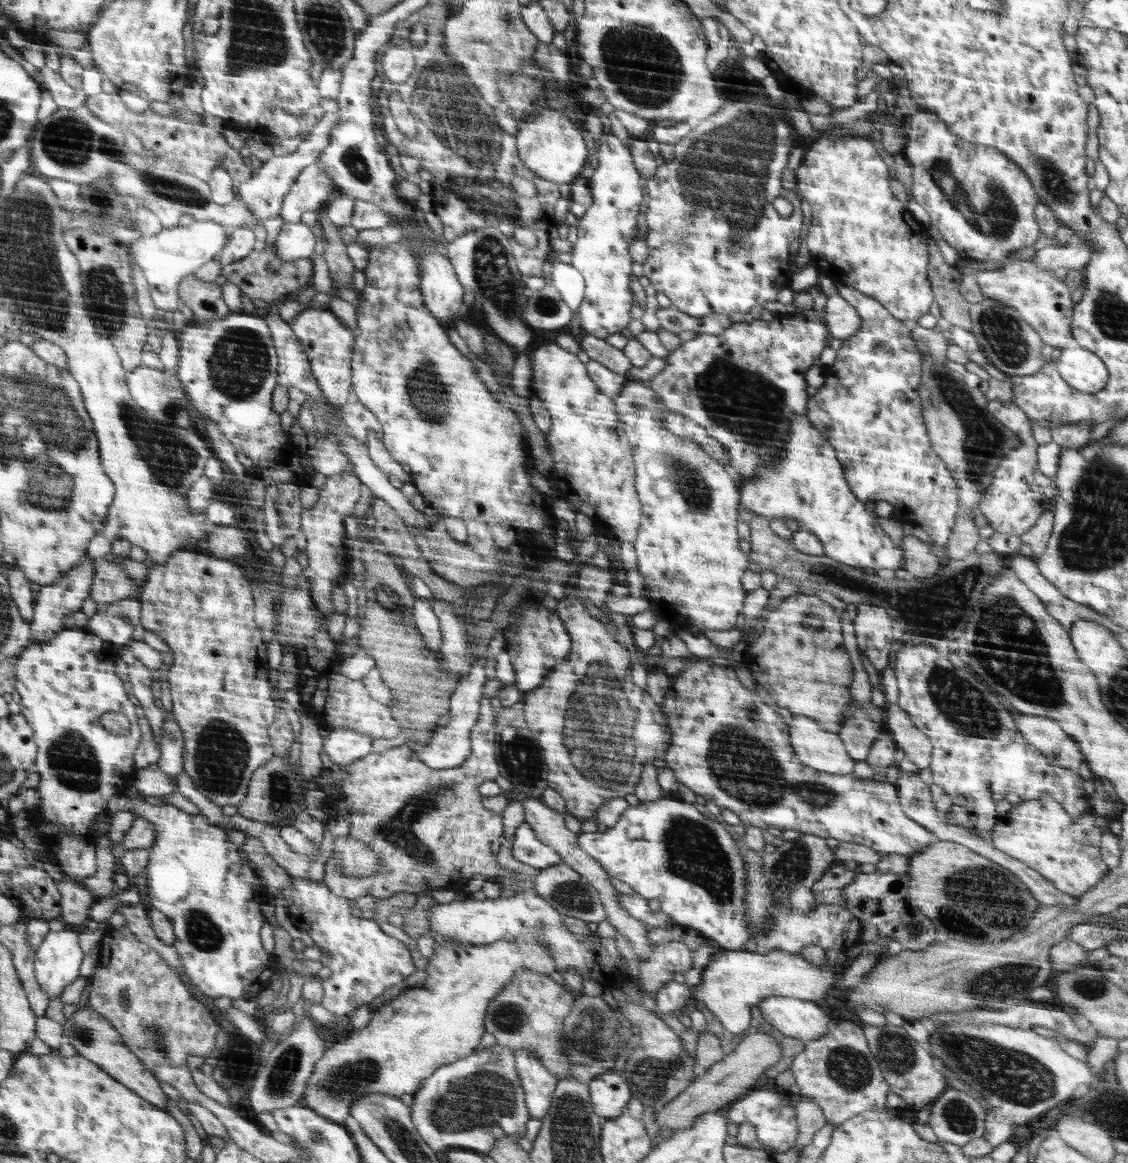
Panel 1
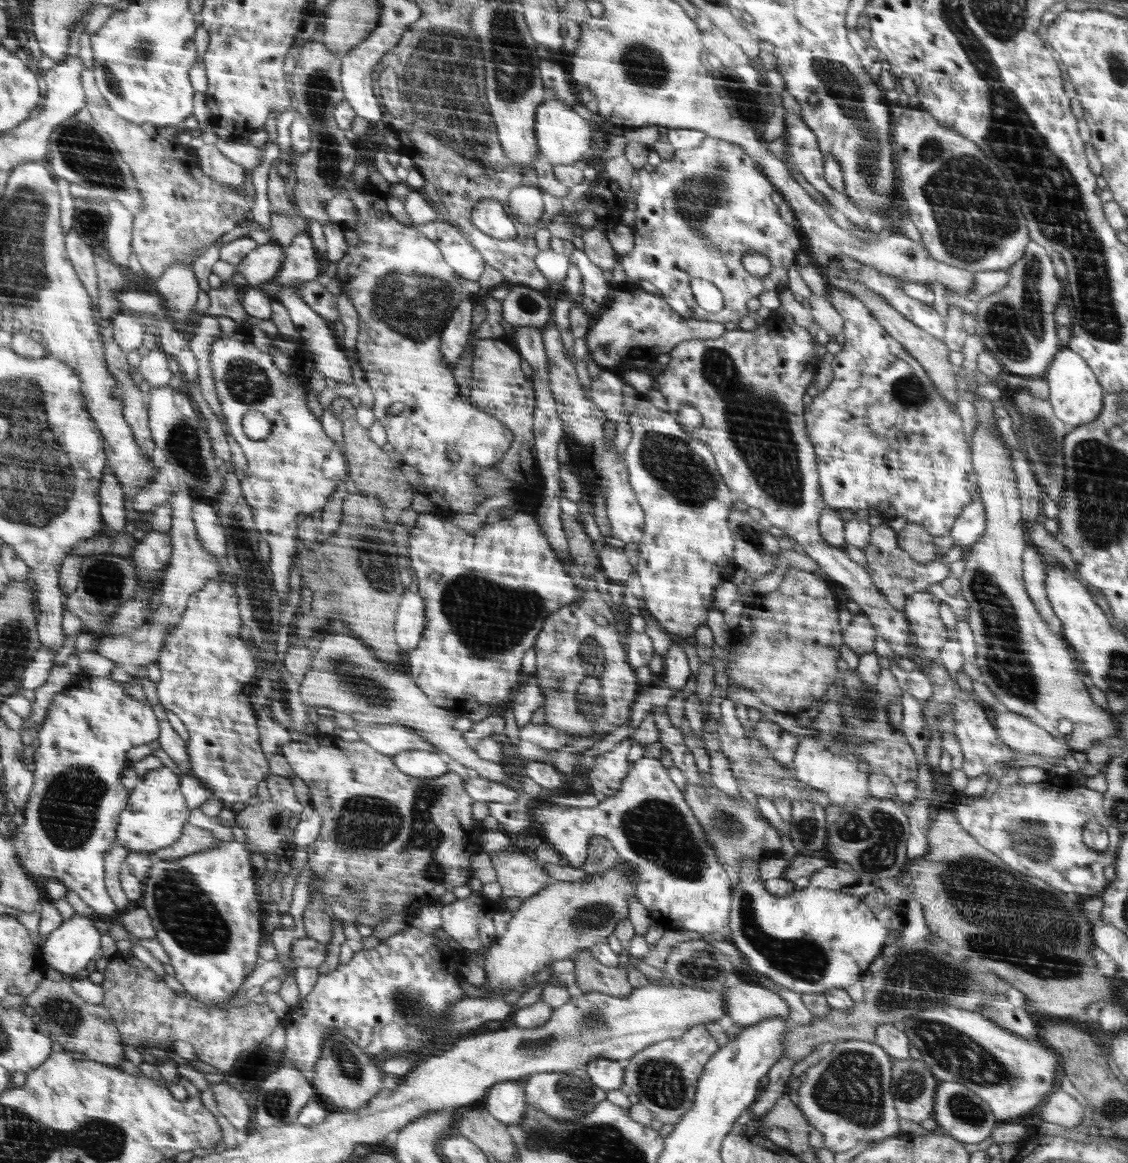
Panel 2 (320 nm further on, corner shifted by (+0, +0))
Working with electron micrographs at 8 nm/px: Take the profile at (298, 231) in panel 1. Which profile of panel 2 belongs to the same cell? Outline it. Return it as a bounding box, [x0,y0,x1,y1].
[235,238,286,286]

